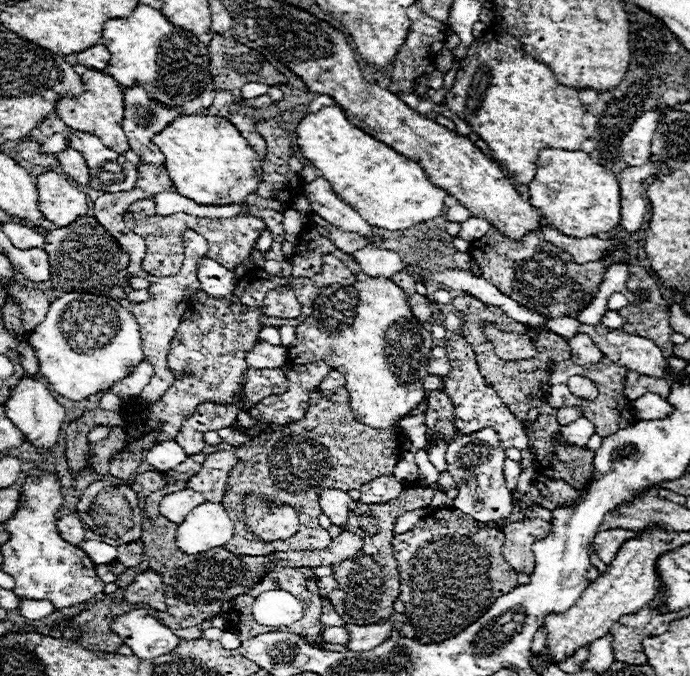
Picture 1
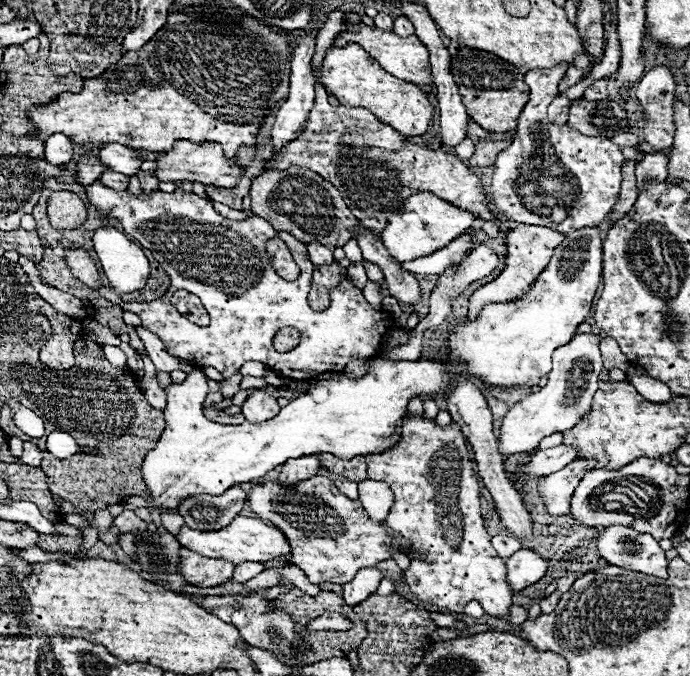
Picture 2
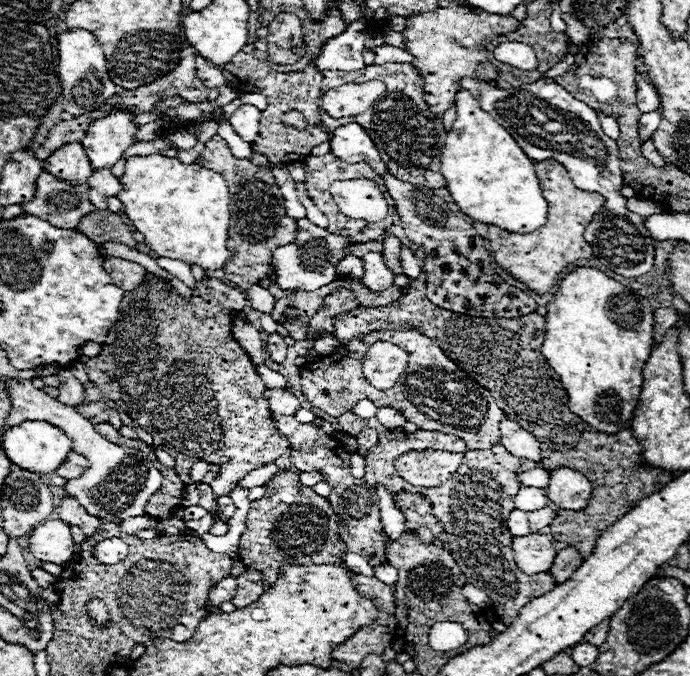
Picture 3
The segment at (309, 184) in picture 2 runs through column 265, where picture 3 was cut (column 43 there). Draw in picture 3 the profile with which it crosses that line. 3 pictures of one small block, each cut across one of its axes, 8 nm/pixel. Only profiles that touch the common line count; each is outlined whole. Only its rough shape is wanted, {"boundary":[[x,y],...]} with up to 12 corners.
{"boundary":[[42,172],[24,212],[76,228],[94,210],[86,184]]}

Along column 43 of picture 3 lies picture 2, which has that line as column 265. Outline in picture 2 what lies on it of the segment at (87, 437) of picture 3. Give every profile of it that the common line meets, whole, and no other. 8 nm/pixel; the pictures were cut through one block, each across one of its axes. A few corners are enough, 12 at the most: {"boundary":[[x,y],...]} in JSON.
{"boundary":[[252,388],[242,406],[250,422],[270,420],[278,414],[276,398]]}

